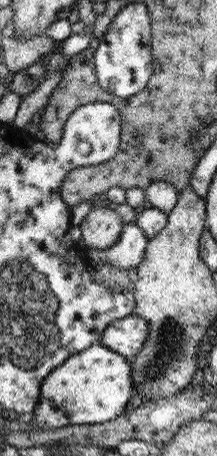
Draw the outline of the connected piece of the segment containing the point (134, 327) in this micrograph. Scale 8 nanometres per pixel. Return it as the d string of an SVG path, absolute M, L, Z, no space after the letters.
M132 314L108 325L101 334L100 343L131 358L141 351L148 337L149 322Z

